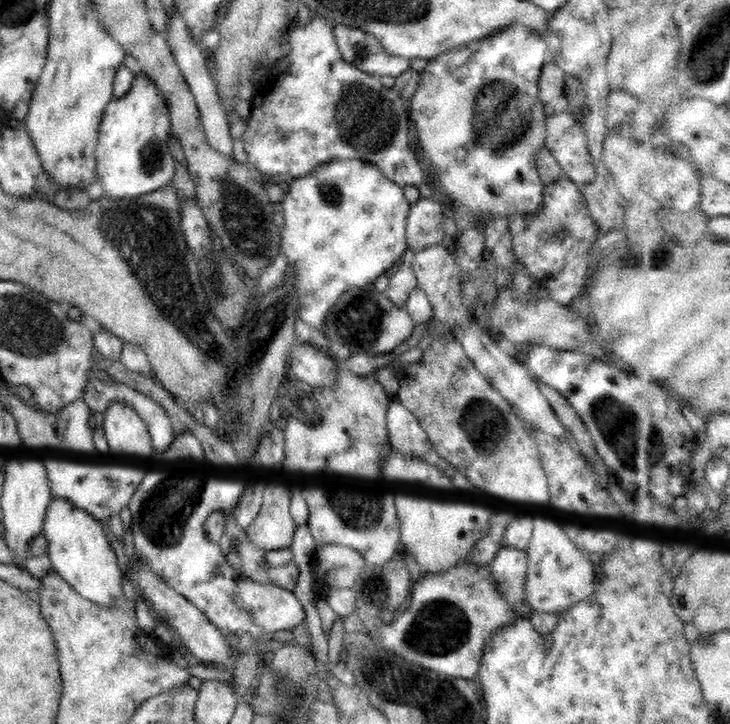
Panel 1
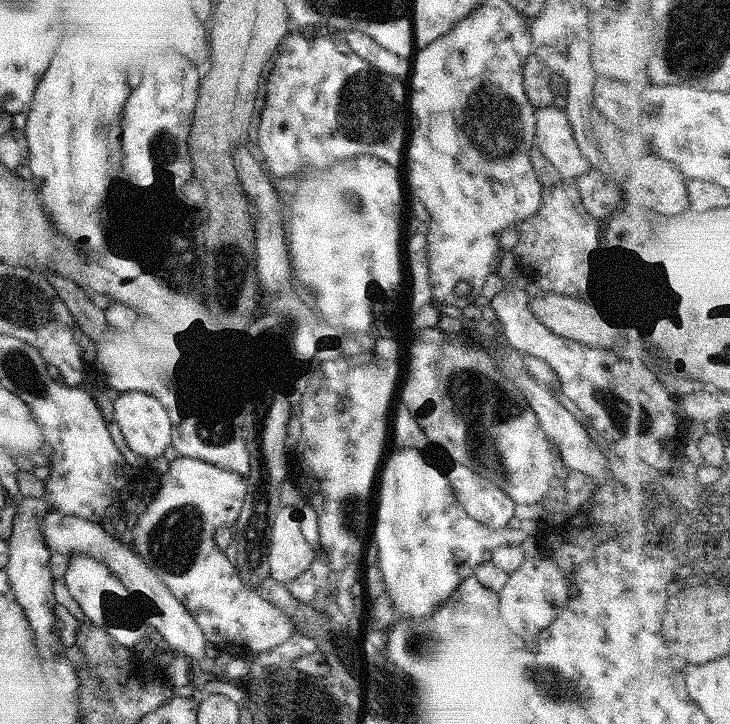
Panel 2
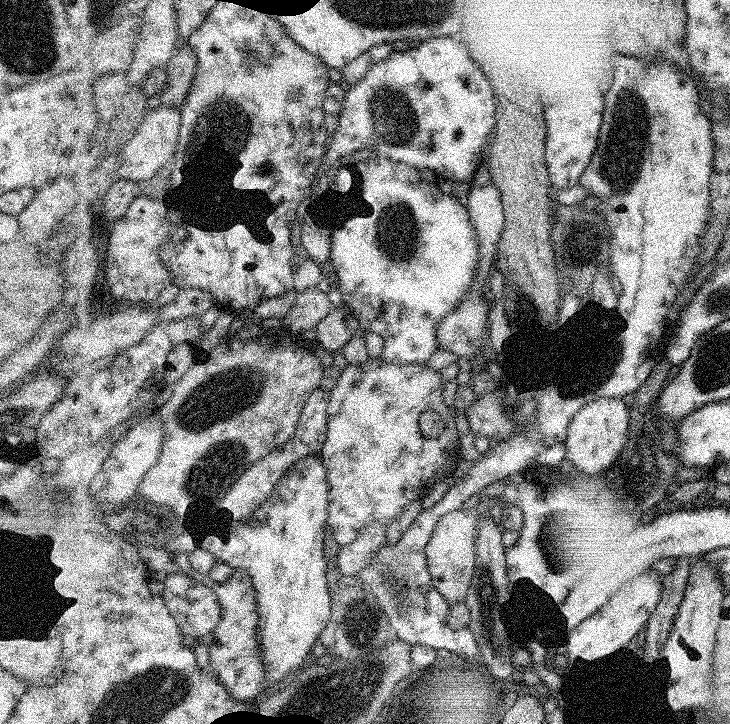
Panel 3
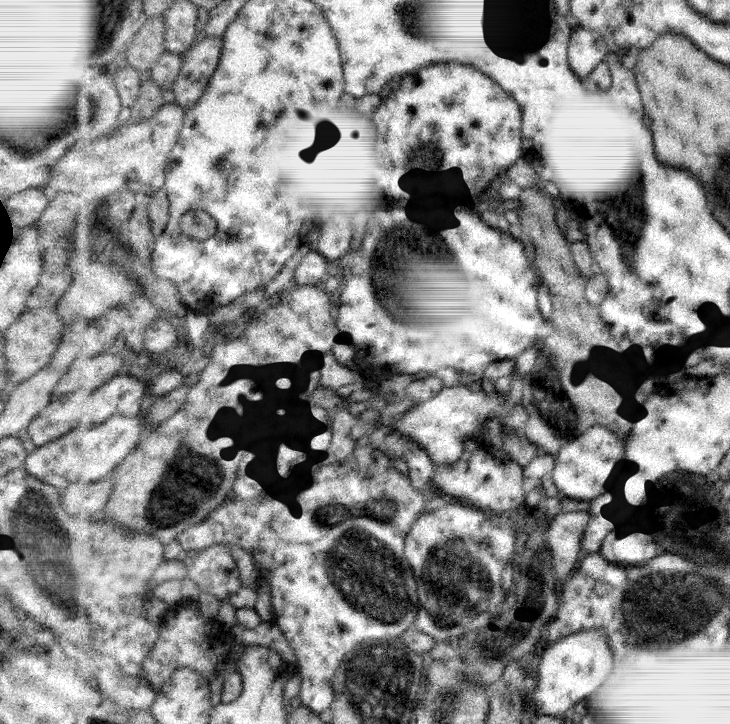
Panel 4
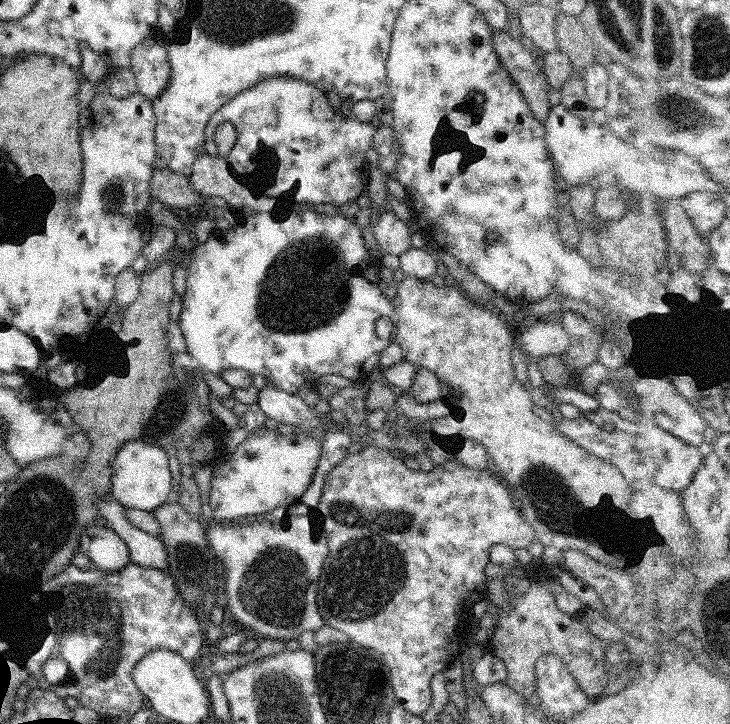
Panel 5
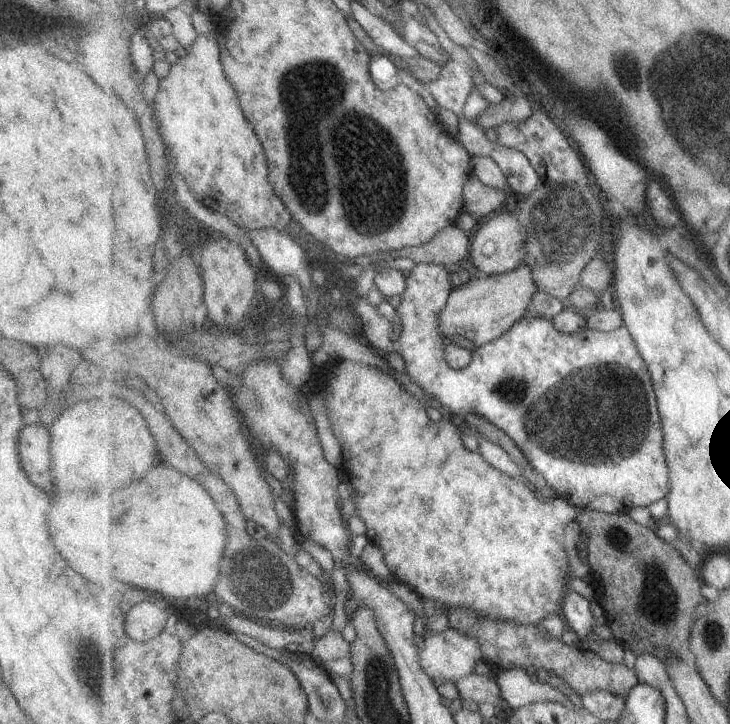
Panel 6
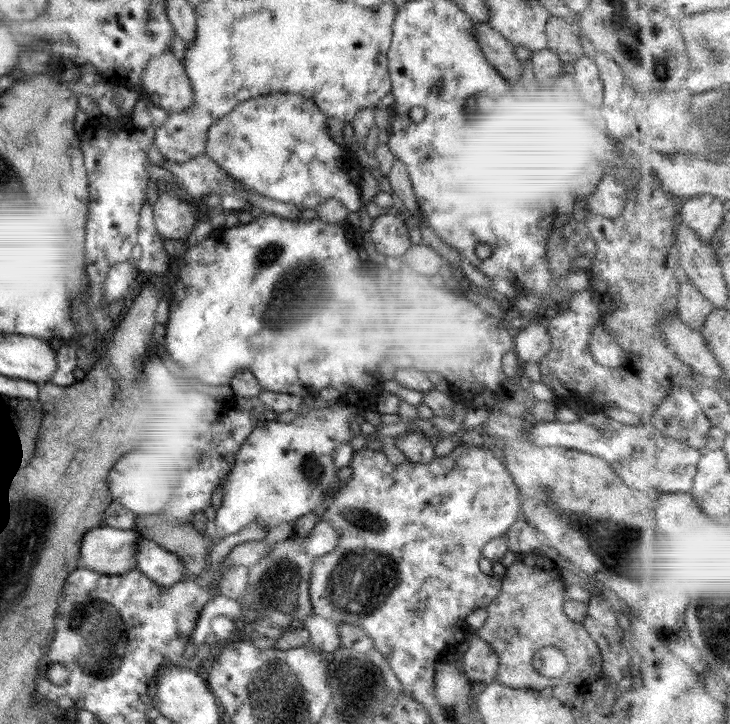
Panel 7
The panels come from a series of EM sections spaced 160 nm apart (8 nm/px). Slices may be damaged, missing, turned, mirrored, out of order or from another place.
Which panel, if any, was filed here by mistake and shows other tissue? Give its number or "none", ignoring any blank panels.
6

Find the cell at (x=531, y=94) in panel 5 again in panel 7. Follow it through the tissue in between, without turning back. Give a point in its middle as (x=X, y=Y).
(x=500, y=54)

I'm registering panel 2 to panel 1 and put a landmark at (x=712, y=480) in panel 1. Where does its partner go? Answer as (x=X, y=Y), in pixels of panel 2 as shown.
(x=706, y=453)

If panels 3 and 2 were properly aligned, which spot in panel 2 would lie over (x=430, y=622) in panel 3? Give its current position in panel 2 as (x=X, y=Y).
(x=309, y=623)

